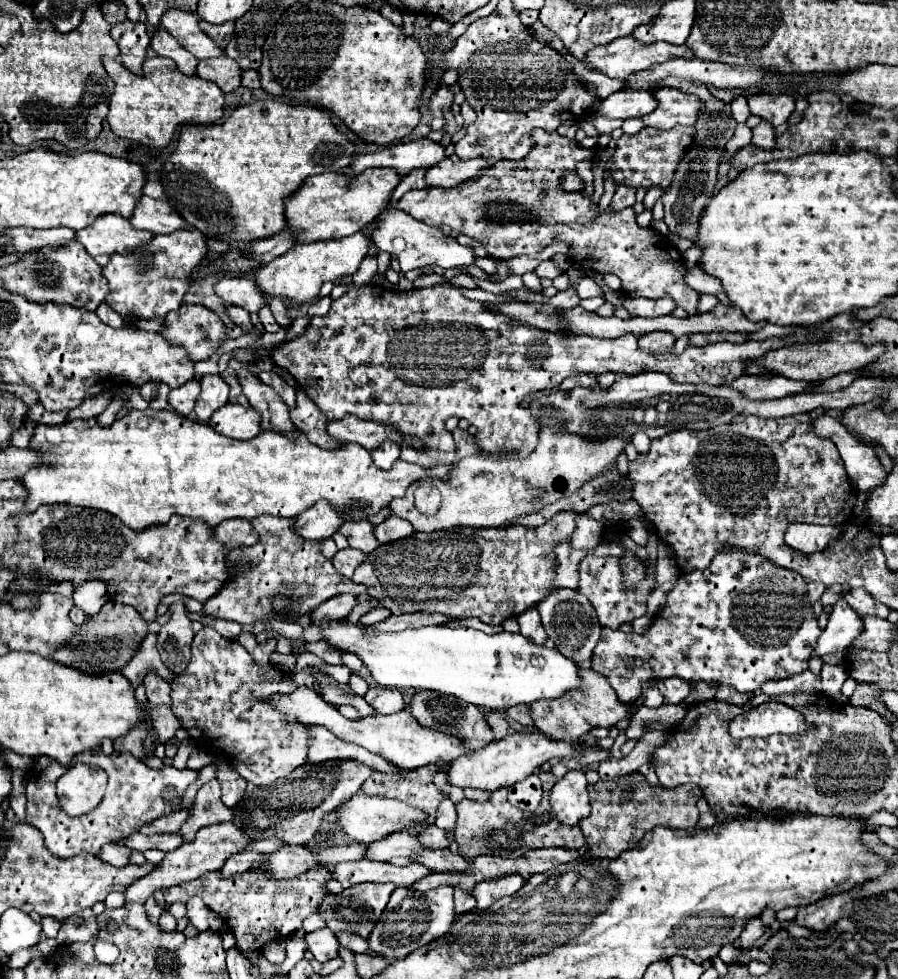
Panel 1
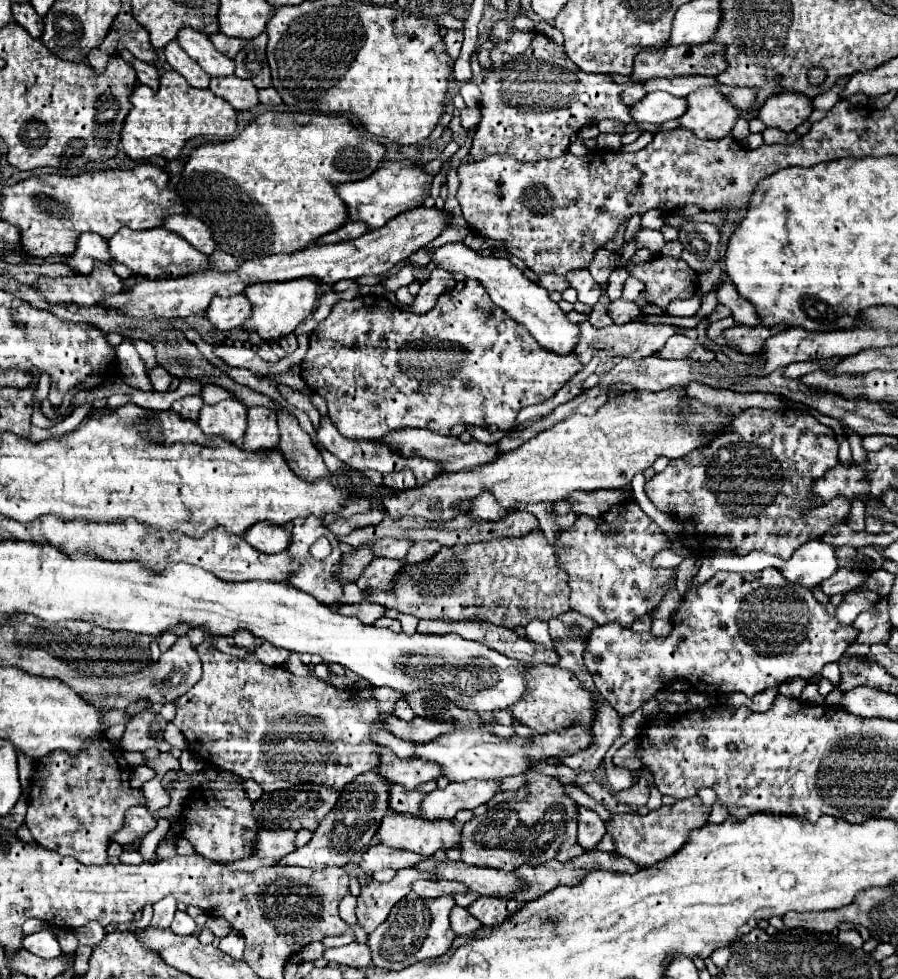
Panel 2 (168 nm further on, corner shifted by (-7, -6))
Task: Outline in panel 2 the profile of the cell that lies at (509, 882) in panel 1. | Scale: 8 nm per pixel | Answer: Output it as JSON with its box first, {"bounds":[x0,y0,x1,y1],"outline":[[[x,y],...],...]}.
{"bounds":[467,896,517,926],"outline":[[[479,896],[469,908],[467,912],[477,918],[483,926],[499,926],[503,922],[507,922],[513,912],[517,912],[517,902],[499,902],[499,898],[483,898]]]}

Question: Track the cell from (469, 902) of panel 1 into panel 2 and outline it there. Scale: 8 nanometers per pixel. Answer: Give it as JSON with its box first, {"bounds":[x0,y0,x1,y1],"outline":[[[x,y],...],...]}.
{"bounds":[449,906,479,936],"outline":[[[453,906],[451,914],[449,914],[449,922],[451,922],[451,930],[455,932],[455,936],[473,934],[479,928],[479,922],[475,922],[475,918],[471,918],[467,914],[467,910],[461,906]]]}

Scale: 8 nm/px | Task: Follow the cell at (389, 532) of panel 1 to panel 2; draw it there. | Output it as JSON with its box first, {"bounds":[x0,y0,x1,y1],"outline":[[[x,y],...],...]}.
{"bounds":[407,542,441,564],"outline":[[[415,542],[415,546],[411,546],[409,554],[407,554],[407,562],[415,564],[415,562],[427,562],[431,560],[437,552],[441,550],[439,542]]]}

